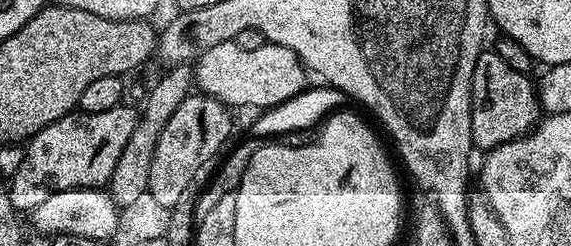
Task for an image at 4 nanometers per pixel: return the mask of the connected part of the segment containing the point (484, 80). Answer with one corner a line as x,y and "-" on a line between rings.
485,48
474,64
472,77
472,145
487,152
496,146
520,138
541,117
540,99
537,98
534,82
528,74
510,68
495,49

